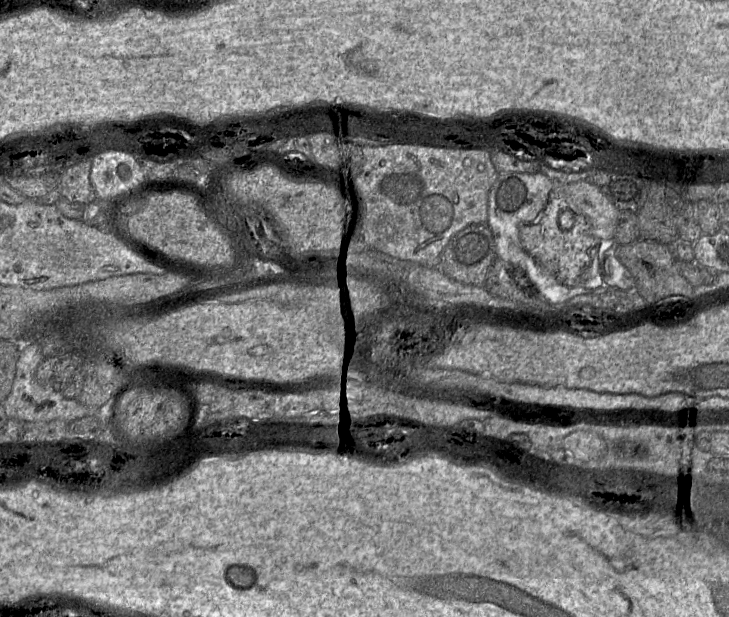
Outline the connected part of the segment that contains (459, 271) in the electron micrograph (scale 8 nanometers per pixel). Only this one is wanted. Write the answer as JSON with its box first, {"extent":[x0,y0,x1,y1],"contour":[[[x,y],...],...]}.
{"extent":[436,223,496,287],"contour":[[[487,223],[473,224],[450,241],[436,268],[458,282],[484,287],[496,259],[493,235]]]}

